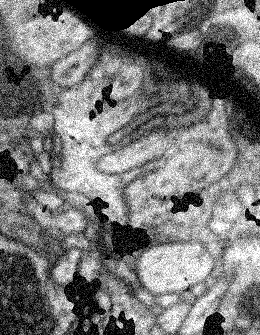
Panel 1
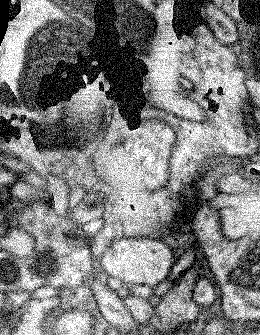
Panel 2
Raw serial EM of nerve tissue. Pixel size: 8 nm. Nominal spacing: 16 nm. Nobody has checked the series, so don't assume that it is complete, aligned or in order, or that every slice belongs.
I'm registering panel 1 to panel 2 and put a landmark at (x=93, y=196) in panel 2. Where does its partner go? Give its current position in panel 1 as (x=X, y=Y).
(x=225, y=194)

